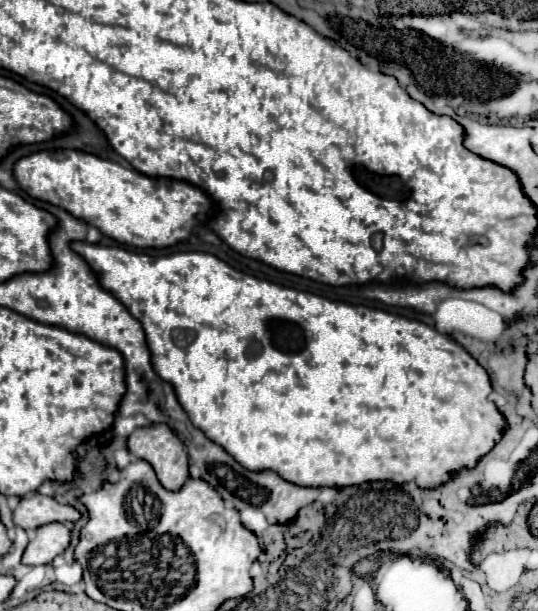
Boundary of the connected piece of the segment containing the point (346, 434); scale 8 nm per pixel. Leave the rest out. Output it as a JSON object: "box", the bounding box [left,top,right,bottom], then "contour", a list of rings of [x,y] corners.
{"box":[72,242,508,488],"contour":[[[74,242],[72,250],[76,250],[90,264],[90,268],[98,274],[100,284],[106,290],[112,290],[112,294],[130,310],[130,314],[142,322],[146,342],[152,352],[152,364],[158,376],[174,386],[178,402],[190,416],[192,424],[198,426],[212,442],[220,444],[228,454],[232,454],[246,470],[272,470],[296,486],[310,488],[342,488],[376,480],[394,484],[416,482],[416,486],[420,488],[438,488],[458,472],[474,468],[500,442],[504,430],[508,428],[504,414],[492,400],[494,390],[488,372],[458,342],[454,342],[446,334],[440,334],[436,328],[424,322],[400,318],[368,306],[332,302],[310,292],[296,292],[274,282],[258,280],[250,274],[230,268],[220,258],[204,252],[178,252],[152,258],[150,254],[136,254],[118,246],[102,246],[90,242]]]}

